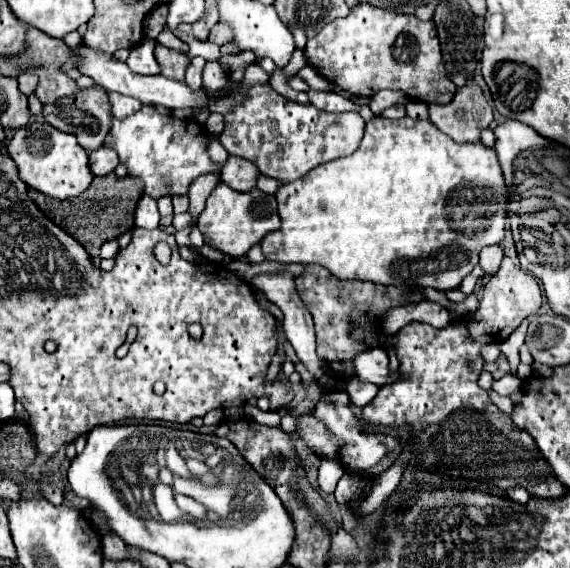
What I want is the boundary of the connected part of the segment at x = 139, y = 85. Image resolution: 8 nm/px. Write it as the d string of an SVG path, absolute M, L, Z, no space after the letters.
M79 46L73 50L75 54L79 54L83 60L79 64L79 70L81 74L87 74L91 76L99 86L103 86L105 90L115 90L119 94L125 94L125 96L133 96L137 98L139 102L143 104L151 104L151 106L165 106L169 110L179 110L179 108L205 108L207 102L209 102L209 94L207 90L203 88L197 88L193 90L185 80L173 80L173 78L167 78L163 74L155 74L155 76L139 76L135 72L131 72L123 62L115 62L111 58L111 54L103 54L103 52L95 52L87 46Z

